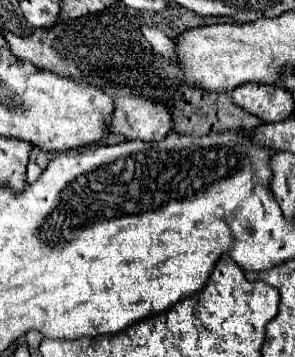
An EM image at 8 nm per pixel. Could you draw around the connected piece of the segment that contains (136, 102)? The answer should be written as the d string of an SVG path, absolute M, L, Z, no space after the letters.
M133 93L113 95L113 115L107 121L107 131L125 139L161 141L173 127L171 111L163 105L153 105Z

